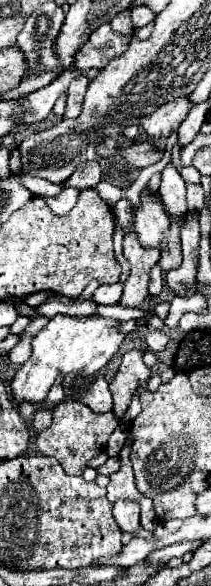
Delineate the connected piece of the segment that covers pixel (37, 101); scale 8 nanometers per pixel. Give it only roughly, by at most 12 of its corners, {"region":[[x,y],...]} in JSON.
{"region":[[62,71],[54,83],[30,93],[30,109],[20,107],[16,119],[38,123],[52,113],[56,99],[82,71]]}

